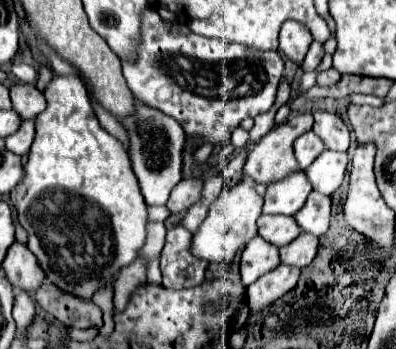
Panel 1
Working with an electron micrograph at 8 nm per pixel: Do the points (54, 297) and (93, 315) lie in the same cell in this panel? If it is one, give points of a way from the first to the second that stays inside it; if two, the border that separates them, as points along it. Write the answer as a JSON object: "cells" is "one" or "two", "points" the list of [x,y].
{"cells":"one","points":[[92,311]]}

